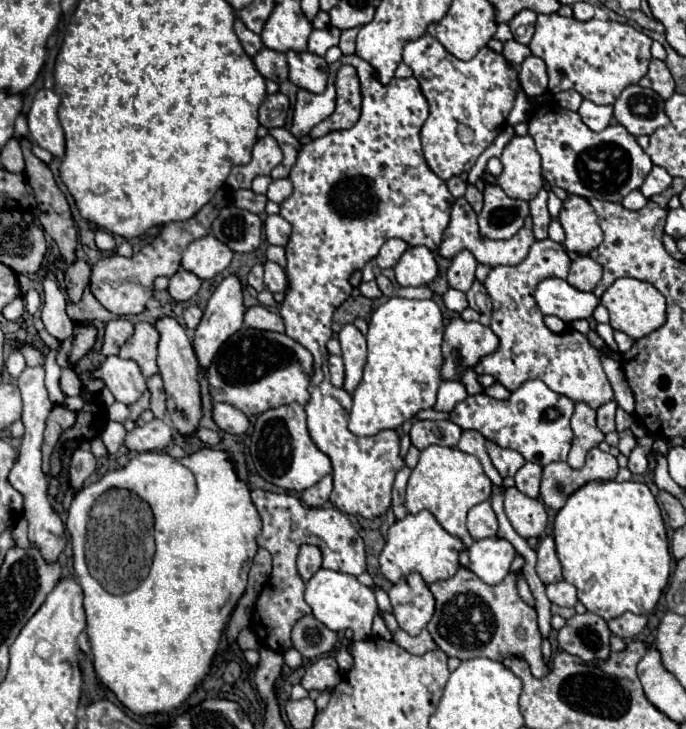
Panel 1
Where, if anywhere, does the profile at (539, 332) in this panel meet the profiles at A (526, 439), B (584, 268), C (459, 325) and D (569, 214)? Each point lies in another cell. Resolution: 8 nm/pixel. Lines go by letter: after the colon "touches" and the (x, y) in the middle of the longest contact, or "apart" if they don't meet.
A: touches (547, 386)
B: touches (569, 268)
C: touches (494, 350)
D: touches (566, 249)

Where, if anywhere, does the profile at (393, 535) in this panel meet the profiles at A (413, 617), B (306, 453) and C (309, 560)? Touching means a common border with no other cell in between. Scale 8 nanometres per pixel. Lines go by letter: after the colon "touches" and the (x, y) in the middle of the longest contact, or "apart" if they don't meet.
A: touches (413, 572)
B: apart
C: apart

